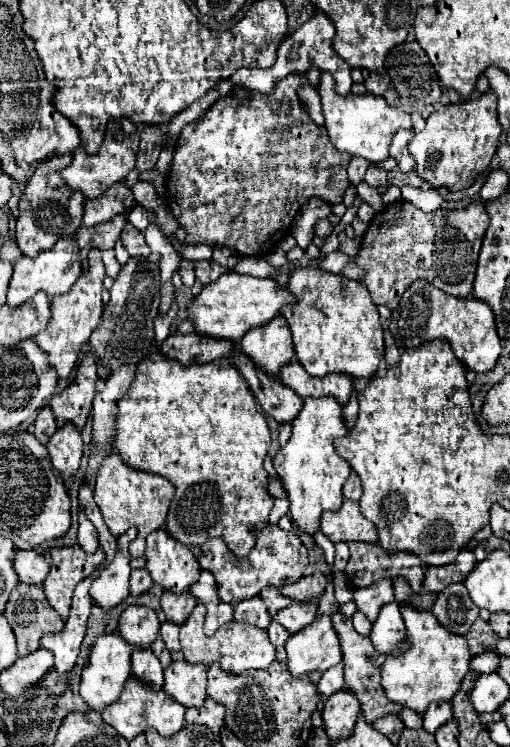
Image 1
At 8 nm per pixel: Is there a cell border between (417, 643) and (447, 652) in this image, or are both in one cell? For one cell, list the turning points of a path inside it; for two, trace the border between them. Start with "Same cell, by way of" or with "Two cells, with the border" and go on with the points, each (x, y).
Same cell, by way of (445, 656)

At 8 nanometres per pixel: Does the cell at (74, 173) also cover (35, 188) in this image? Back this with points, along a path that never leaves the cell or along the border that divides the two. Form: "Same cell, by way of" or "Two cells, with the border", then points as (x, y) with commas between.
Two cells, with the border (72, 153), (72, 162), (61, 170), (61, 176), (71, 188), (76, 188), (83, 192), (86, 199)

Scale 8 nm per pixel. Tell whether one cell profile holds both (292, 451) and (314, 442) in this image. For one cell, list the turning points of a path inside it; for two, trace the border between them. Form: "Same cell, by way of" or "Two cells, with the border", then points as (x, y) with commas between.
Same cell, by way of (306, 450)

